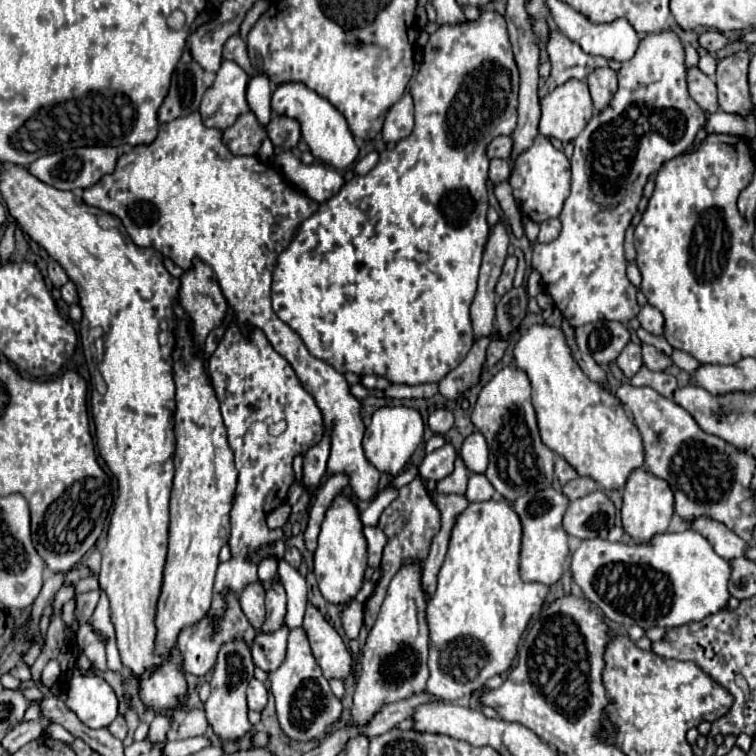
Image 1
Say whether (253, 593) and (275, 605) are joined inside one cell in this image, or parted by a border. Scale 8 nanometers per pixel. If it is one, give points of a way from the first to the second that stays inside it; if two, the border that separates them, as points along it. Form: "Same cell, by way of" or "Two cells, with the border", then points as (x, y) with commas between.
Two cells, with the border (258, 632), (258, 629), (262, 627), (266, 616), (266, 591)

